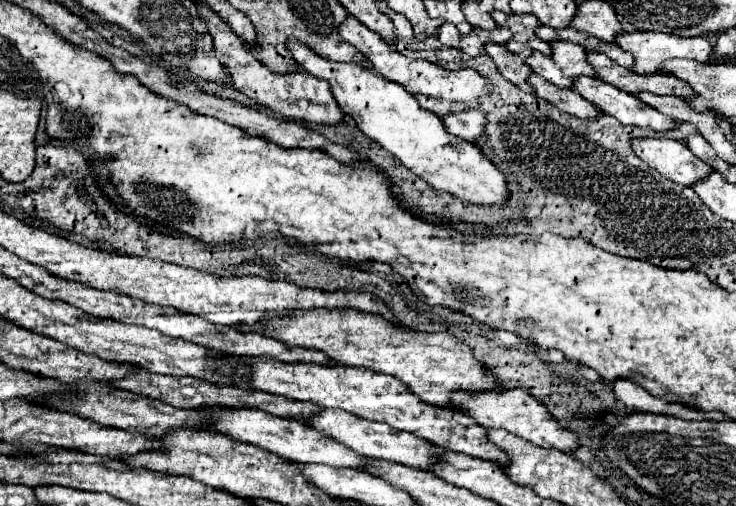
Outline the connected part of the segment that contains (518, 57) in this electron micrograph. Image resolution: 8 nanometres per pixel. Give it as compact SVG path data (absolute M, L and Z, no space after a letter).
M494 42L486 44L486 54L496 62L500 74L506 80L510 80L512 84L514 82L528 84L526 78L532 74L532 70L524 64L524 56L522 54L512 54L510 50L506 50L506 46L498 46Z

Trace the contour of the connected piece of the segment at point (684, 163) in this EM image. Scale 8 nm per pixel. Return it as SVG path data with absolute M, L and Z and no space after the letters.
M634 138L632 150L650 168L658 170L664 178L682 186L690 186L712 172L712 168L700 158L696 158L680 140Z

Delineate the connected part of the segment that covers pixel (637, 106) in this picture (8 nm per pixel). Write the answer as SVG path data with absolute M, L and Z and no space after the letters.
M580 76L576 78L572 88L582 98L592 102L600 112L614 116L622 124L634 124L642 128L648 126L652 130L668 130L676 126L676 122L668 116L596 76Z

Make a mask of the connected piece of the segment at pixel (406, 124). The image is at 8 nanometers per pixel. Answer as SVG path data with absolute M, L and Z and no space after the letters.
M294 38L288 40L288 52L300 68L316 78L324 78L330 84L340 110L350 116L368 138L392 152L408 170L418 174L430 186L472 204L504 204L508 198L508 186L502 172L474 144L448 134L442 120L436 114L422 110L416 98L400 84L382 78L366 66L354 62L340 64L322 58Z

